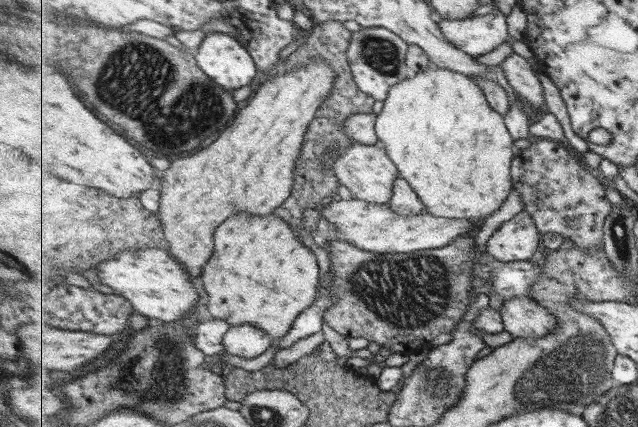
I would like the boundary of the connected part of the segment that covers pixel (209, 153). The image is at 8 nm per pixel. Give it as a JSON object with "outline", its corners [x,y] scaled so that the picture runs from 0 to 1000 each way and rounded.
{"outline":[[[491,133],[481,150],[475,150],[475,157],[462,157],[456,169],[440,171],[440,178],[431,185],[415,187],[393,239],[370,267],[365,295],[359,295],[343,328],[337,328],[328,347],[315,351],[306,365],[274,375],[268,393],[252,407],[246,504],[252,513],[263,564],[260,581],[290,628],[296,628],[293,637],[306,660],[318,642],[318,632],[312,628],[318,628],[334,600],[334,548],[353,515],[375,496],[418,506],[458,459],[461,403],[475,361],[473,347],[483,300],[500,251],[525,206],[524,164],[506,133]]]}

